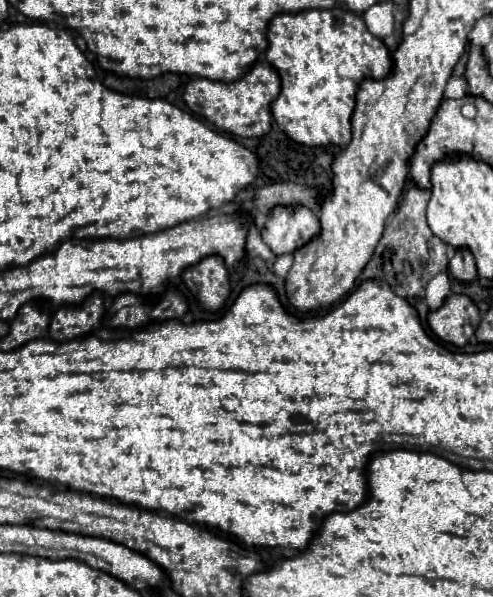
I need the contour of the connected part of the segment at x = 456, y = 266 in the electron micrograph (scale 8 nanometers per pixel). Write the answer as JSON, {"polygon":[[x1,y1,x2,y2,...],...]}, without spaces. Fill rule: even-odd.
{"polygon":[[456,249,456,257,450,261,450,275,460,283,472,283,476,279,476,265,470,251]]}

